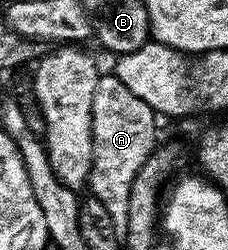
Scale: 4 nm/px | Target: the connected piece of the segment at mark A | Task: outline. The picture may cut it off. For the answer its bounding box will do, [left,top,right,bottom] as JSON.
[87,75,157,234]

